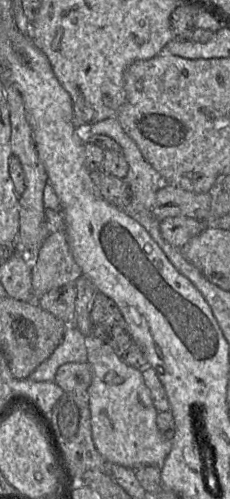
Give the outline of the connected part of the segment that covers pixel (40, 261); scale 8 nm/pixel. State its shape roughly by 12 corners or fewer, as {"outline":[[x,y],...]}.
{"outline":[[65,231],[30,258],[35,300],[83,275]]}

